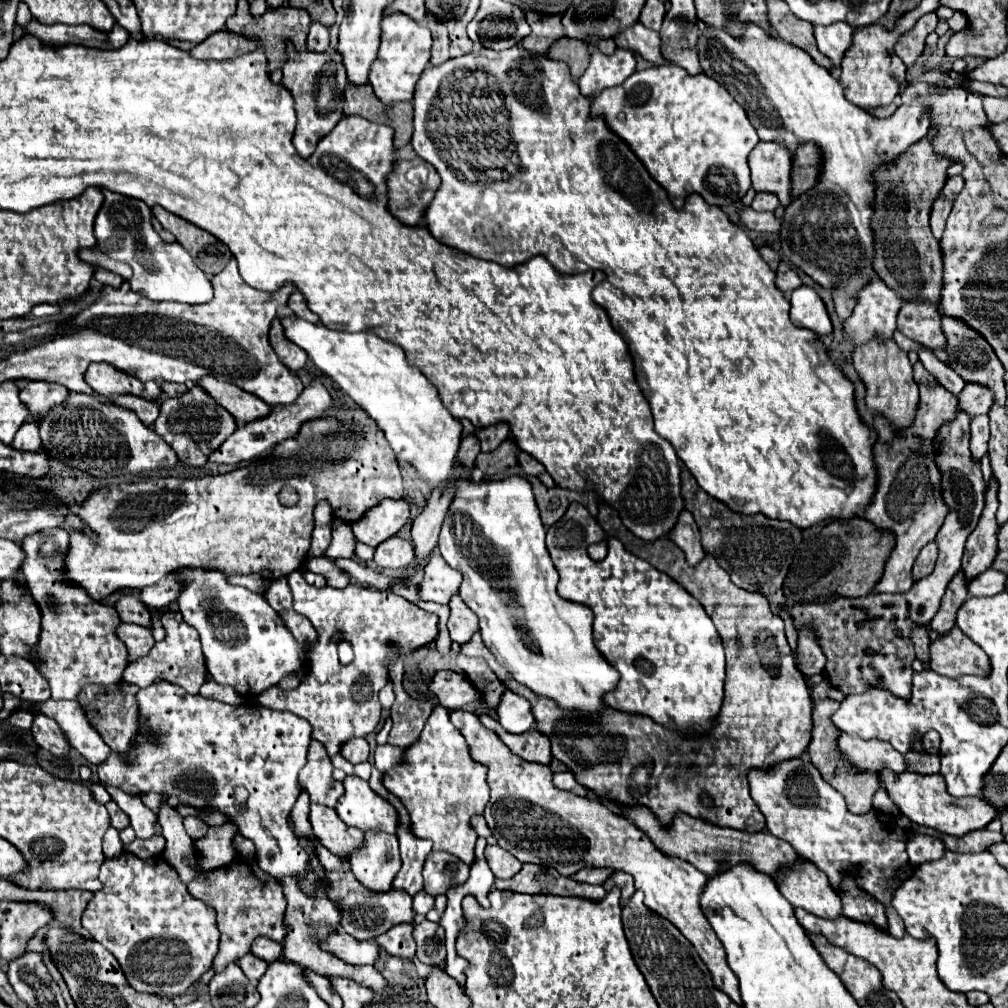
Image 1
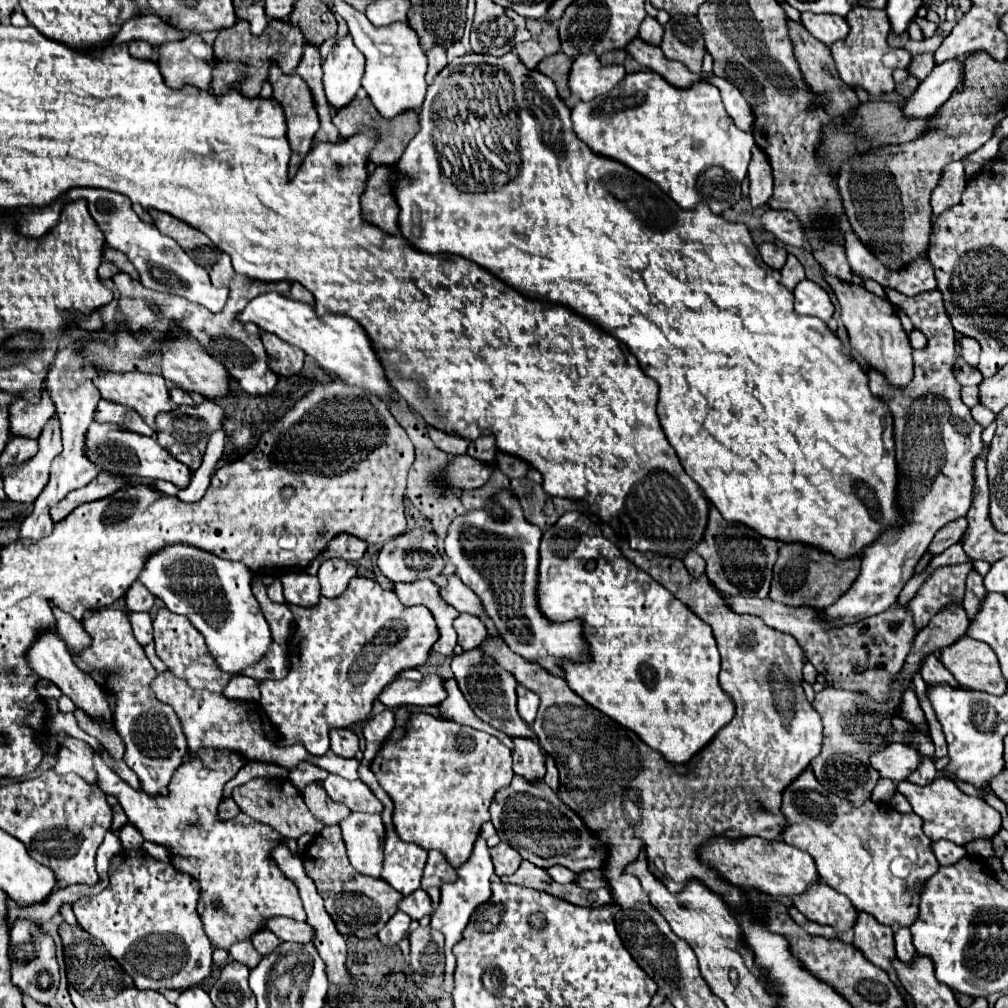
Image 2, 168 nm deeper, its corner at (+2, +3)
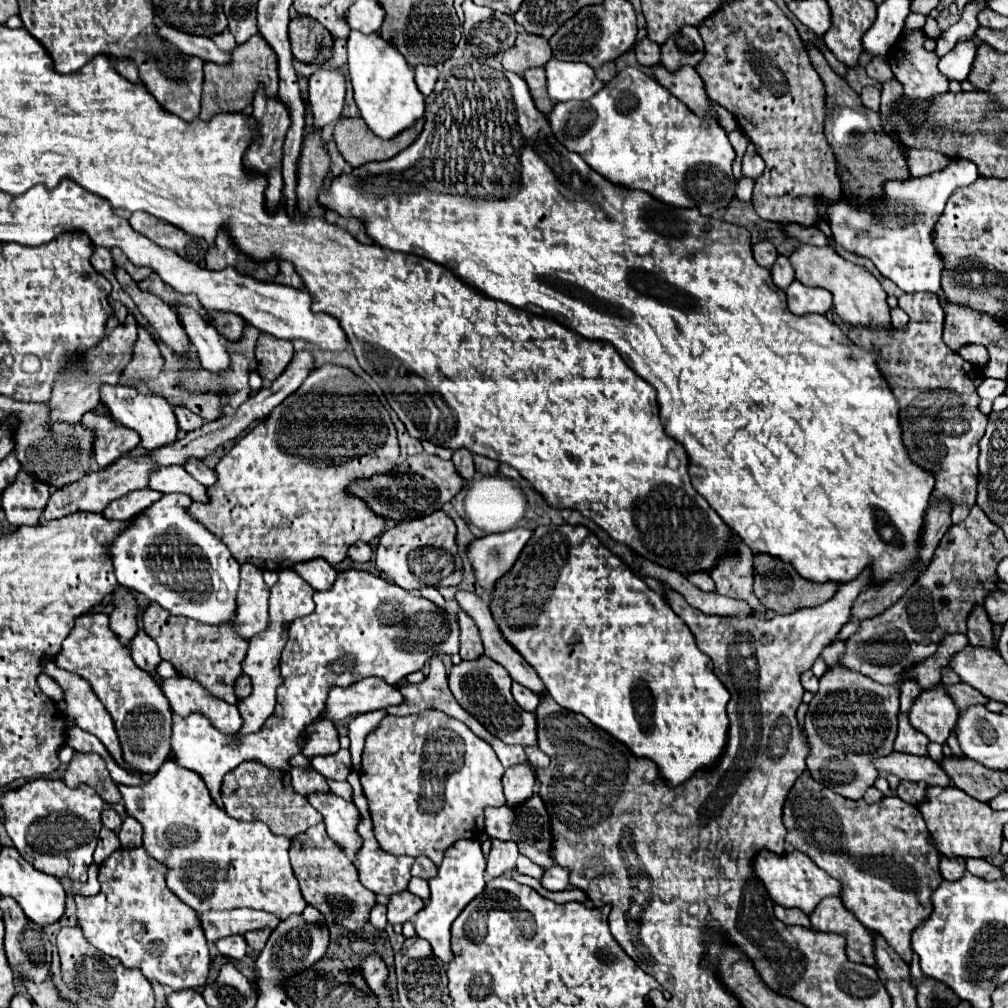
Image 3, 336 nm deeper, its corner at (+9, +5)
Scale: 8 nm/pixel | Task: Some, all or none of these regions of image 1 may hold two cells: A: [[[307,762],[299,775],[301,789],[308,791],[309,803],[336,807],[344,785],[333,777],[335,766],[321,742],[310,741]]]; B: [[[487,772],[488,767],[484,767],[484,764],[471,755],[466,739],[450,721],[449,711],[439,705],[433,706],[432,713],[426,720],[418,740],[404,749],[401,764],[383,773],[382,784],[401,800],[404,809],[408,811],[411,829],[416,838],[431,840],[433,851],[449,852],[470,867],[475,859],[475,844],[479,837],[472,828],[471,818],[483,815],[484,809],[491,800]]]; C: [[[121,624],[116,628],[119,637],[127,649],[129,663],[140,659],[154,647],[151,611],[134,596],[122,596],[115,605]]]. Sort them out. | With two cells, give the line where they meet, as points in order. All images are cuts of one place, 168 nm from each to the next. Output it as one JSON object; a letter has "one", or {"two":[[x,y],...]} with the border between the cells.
{"A":"one","B":"one","C":{"two":[[121,623],[138,623],[151,629]]}}

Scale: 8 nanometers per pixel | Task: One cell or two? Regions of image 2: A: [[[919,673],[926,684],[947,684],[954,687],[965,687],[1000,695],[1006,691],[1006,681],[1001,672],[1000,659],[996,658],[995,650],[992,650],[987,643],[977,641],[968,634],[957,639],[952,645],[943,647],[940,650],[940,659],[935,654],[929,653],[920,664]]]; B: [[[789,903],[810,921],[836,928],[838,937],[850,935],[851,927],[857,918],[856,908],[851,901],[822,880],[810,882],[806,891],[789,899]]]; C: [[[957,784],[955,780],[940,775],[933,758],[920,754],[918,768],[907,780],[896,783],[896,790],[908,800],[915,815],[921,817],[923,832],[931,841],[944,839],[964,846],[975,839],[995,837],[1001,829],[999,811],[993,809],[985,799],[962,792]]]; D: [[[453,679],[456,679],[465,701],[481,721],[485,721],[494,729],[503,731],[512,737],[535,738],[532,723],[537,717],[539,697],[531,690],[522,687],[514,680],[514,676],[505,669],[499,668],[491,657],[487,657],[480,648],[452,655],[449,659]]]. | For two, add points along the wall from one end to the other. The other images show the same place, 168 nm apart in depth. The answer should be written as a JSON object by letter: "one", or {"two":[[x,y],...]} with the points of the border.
{"A":{"two":[[939,660],[950,673],[959,685]]},"B":"one","C":{"two":[[939,775],[927,784],[922,785],[915,784],[909,779],[907,780]]},"D":{"two":[[517,684],[515,687],[516,710],[519,717],[529,727]]}}

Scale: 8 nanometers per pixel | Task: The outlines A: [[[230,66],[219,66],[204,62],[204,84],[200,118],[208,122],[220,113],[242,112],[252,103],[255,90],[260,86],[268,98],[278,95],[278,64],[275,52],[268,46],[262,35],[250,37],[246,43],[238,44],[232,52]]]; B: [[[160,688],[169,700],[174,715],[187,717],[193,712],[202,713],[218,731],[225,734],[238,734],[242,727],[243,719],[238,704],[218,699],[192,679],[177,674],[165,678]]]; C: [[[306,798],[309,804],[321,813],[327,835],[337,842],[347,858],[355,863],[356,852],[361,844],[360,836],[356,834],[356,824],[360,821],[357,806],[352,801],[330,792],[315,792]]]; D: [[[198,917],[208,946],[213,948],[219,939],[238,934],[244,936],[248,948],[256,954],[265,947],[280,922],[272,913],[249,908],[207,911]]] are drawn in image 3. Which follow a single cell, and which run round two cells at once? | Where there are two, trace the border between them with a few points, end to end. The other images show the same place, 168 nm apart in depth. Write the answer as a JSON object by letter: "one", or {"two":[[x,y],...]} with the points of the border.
{"A":"one","B":"one","C":"one","D":{"two":[[271,930],[268,926],[263,926],[250,930],[244,936]]}}

